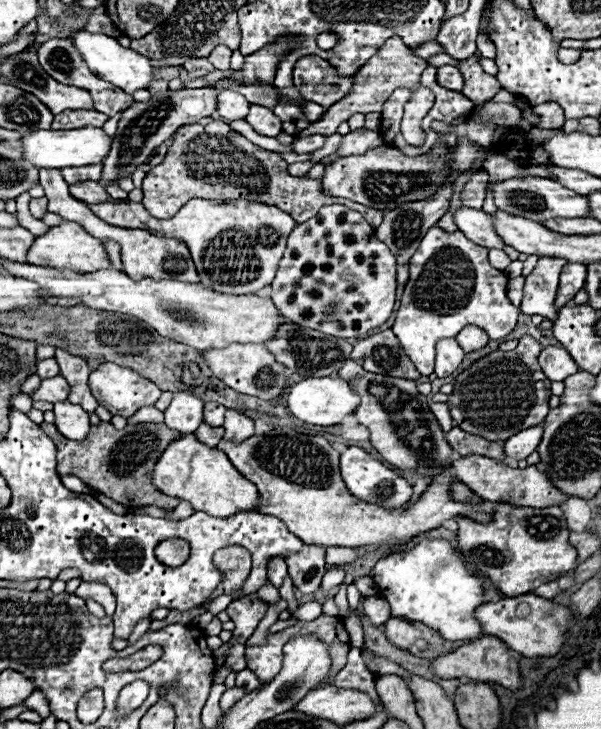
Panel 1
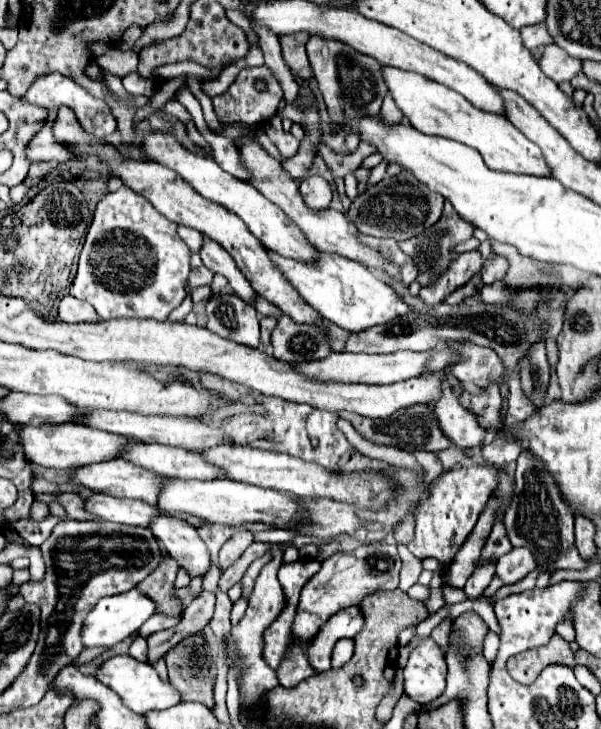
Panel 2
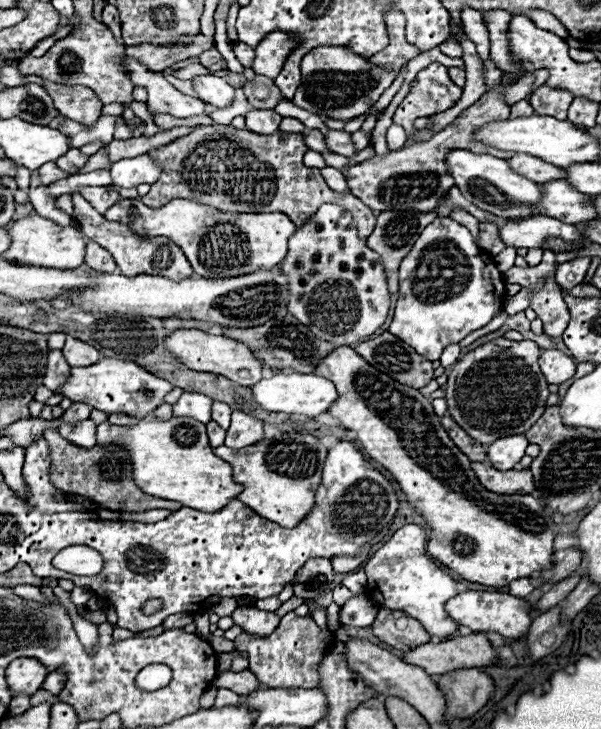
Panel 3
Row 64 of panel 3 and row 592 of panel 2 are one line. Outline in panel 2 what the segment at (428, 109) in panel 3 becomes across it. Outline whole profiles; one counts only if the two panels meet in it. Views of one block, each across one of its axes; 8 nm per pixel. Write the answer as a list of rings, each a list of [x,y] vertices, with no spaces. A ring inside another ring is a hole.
[[[474,464],[468,468],[444,472],[432,484],[428,498],[418,506],[418,510],[416,510],[416,534],[414,534],[414,540],[410,542],[408,550],[420,560],[436,558],[440,562],[440,568],[434,572],[432,582],[430,582],[430,596],[428,596],[428,600],[424,600],[428,614],[436,614],[442,606],[446,606],[444,594],[442,594],[442,588],[444,588],[442,576],[448,570],[450,562],[454,560],[456,552],[460,550],[462,542],[472,532],[472,528],[474,528],[497,483],[497,469],[494,466]]]

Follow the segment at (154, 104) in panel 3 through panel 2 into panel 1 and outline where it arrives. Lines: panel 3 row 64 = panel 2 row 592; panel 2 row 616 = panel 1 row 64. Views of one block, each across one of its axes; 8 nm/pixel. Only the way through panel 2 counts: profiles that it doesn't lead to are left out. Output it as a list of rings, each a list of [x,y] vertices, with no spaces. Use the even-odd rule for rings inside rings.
[[[82,28],[80,30],[72,30],[70,38],[72,38],[74,48],[82,54],[84,62],[88,64],[90,72],[96,74],[102,80],[112,82],[114,86],[122,88],[124,92],[134,94],[140,88],[148,88],[148,84],[152,82],[150,60],[146,56],[130,50],[130,48],[122,48],[116,38],[110,38],[110,36],[100,34],[100,32],[88,32],[88,30],[82,30]]]

